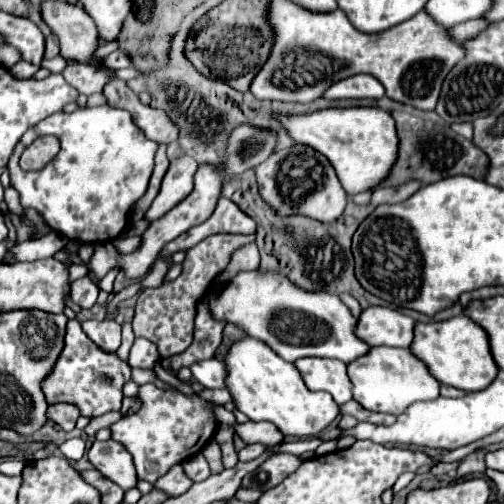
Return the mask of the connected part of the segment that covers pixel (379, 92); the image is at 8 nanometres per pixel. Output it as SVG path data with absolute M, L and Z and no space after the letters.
M352 75L334 83L324 97L328 99L380 99L384 95L382 83L370 75Z

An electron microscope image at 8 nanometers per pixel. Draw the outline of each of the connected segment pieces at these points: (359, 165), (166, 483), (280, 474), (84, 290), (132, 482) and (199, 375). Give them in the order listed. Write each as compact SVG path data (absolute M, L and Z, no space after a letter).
M328 107L310 113L274 113L272 115L294 143L308 145L326 155L338 181L348 195L368 191L382 183L398 155L398 135L394 119L380 107Z
M176 465L176 467L172 467L172 471L166 473L166 477L158 479L154 483L154 487L162 489L168 497L176 497L176 495L184 495L192 487L192 481L184 475L182 465Z
M274 453L252 475L246 475L242 485L250 487L250 489L258 489L258 491L268 491L268 489L276 487L278 483L282 483L282 479L286 479L286 475L296 471L300 465L302 465L300 455Z
M86 275L78 281L74 281L70 285L70 297L76 305L80 305L82 309L90 309L94 303L96 303L96 297L98 297L98 287L94 285L94 281Z
M96 441L88 451L90 463L124 491L136 487L136 469L132 456L118 441Z
M218 359L196 361L194 365L190 365L190 371L192 371L192 377L208 389L222 389L224 387L226 367Z

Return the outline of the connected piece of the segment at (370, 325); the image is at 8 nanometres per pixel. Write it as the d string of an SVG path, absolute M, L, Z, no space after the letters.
M366 307L362 309L354 333L358 339L366 339L368 345L388 347L410 347L414 321L388 307Z

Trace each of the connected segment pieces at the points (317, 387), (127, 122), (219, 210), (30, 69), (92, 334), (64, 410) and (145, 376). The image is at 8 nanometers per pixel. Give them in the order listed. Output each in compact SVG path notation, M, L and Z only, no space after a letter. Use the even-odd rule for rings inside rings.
M304 357L294 363L310 391L326 391L338 405L352 399L352 383L346 375L346 363L338 359Z
M110 105L82 107L82 109L76 109L74 113L64 113L64 111L54 113L54 115L46 117L44 121L40 121L30 131L26 131L8 161L8 171L10 171L12 187L20 193L22 207L36 209L44 217L44 221L50 229L54 229L56 233L60 233L62 237L66 237L70 241L104 243L104 241L112 241L122 235L122 231L126 229L126 225L130 221L134 203L146 193L148 179L154 169L156 149L158 149L158 145L154 141L146 139L146 135L134 125L128 111L114 109ZM42 135L56 135L62 143L60 153L40 171L22 171L18 165L20 155L32 141L36 141Z
M220 197L214 213L210 215L210 219L206 219L202 225L196 225L190 231L176 237L174 241L170 241L162 249L160 255L170 257L176 251L190 249L190 247L194 247L196 243L200 243L202 239L206 239L214 233L254 233L254 231L256 231L254 219L250 219L246 213L242 213L238 209L238 205L234 205L230 199Z
M21 60L10 68L10 72L17 79L26 79L31 78L39 68L39 66Z
M84 321L82 323L84 333L102 349L116 353L120 347L120 335L122 327L116 321Z
M58 403L48 409L48 417L50 421L58 423L64 431L72 431L80 415L78 415L78 407L74 407L72 403Z
M132 369L131 380L137 383L139 386L146 384L146 383L153 383L154 384L154 377L159 379L154 370L146 370L146 369Z

